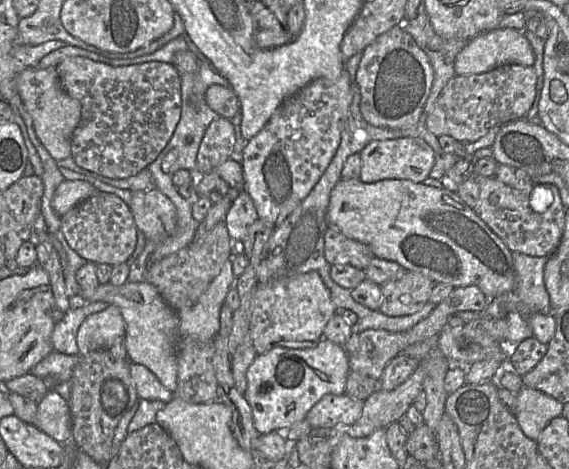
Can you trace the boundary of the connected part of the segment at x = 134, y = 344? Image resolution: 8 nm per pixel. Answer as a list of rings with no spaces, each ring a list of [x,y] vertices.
[[[228,259],[198,301],[192,307],[179,311],[171,308],[156,287],[149,282],[126,281],[121,286],[114,286],[108,282],[99,284],[93,293],[80,290],[80,295],[87,302],[102,301],[117,306],[121,310],[126,325],[127,358],[132,363],[147,367],[165,388],[174,393],[177,388],[178,340],[181,337],[191,337],[202,343],[212,343],[220,328],[220,310],[234,281],[232,261]]]

